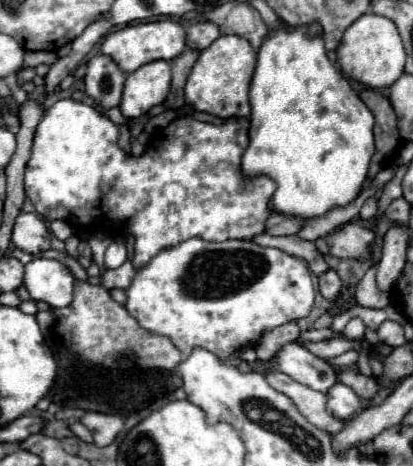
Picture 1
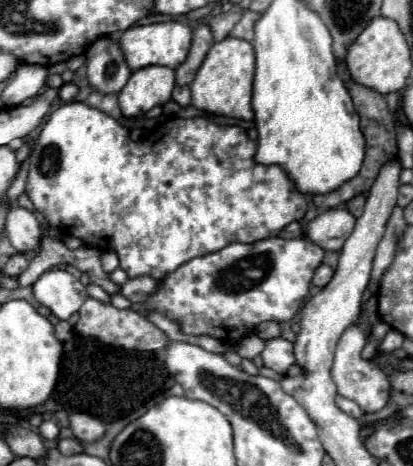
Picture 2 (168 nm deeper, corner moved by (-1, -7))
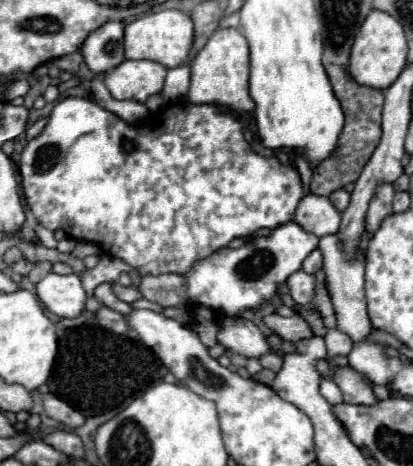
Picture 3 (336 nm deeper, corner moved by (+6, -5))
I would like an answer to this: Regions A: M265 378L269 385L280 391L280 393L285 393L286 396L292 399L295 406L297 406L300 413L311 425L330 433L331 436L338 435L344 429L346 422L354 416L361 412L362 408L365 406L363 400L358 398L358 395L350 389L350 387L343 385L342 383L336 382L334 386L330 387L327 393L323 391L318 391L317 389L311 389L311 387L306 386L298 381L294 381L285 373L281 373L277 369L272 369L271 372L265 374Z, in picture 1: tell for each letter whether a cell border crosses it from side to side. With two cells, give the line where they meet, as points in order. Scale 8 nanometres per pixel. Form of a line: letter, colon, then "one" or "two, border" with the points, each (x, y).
A: two, border (327, 393), (326, 408), (345, 422)

